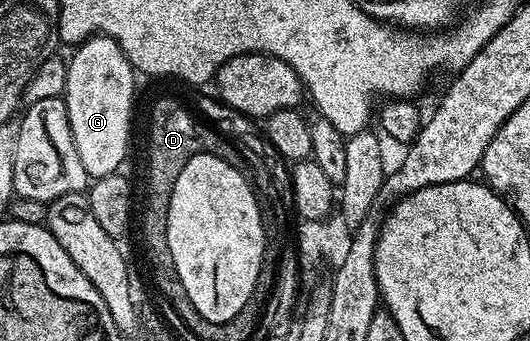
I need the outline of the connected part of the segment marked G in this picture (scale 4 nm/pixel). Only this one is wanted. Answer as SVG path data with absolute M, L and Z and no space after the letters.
M97 34L85 40L74 51L66 64L67 85L63 98L79 159L94 180L114 175L121 169L131 133L137 73L117 40L105 35Z

